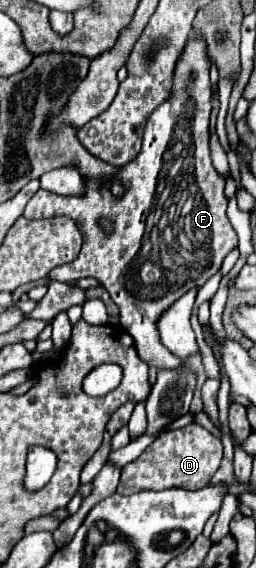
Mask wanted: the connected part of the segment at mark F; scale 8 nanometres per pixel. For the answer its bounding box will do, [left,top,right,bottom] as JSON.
[23,35,237,369]

